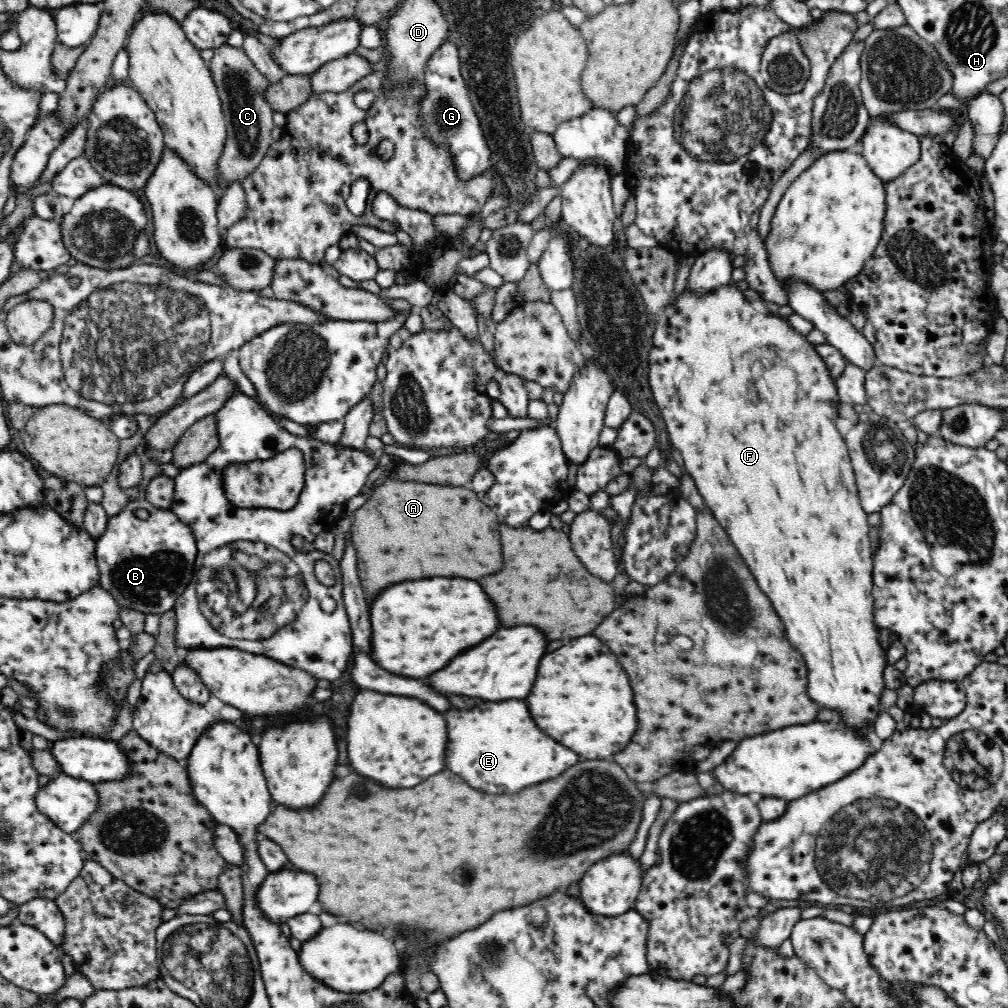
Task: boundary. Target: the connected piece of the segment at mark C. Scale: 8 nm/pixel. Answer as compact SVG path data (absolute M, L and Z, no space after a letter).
M224 43L214 49L213 58L210 60L212 78L214 79L220 101L224 103L223 111L226 115L227 135L221 157L217 162L217 174L223 188L234 184L236 180L242 183L246 176L250 176L270 150L273 142L272 113L274 110L266 102L263 92L269 85L268 79L254 66L241 48L236 48Z

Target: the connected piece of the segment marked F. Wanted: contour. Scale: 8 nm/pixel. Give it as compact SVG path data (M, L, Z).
M734 282L729 284L724 284L720 288L714 288L712 292L706 292L706 294L694 294L691 290L686 289L677 297L676 301L673 304L668 304L668 306L662 309L662 312L656 318L655 321L655 331L653 335L652 349L650 349L649 354L649 364L648 364L648 382L650 389L652 389L652 394L654 395L654 401L656 405L660 408L662 413L662 418L667 426L667 431L671 440L671 444L679 451L684 459L684 467L686 467L686 473L694 480L698 492L701 494L706 508L714 515L714 518L723 526L725 531L728 533L732 544L735 546L739 555L742 557L742 560L746 563L746 566L752 571L758 586L764 591L764 594L770 598L772 602L772 607L774 611L778 613L781 623L784 625L785 635L788 639L788 642L804 657L806 668L807 668L807 687L805 688L805 694L808 695L808 698L812 702L815 702L821 709L832 710L836 712L837 716L834 716L834 720L840 720L849 728L852 728L855 731L855 734L869 734L872 737L875 737L874 731L871 732L876 724L876 718L880 714L882 708L882 702L880 702L880 696L882 696L882 690L886 690L886 682L884 681L884 670L888 668L888 661L886 661L886 650L880 645L880 640L878 635L880 634L880 628L876 626L874 618L875 603L874 597L872 597L872 566L874 566L874 554L870 549L870 527L871 524L868 520L868 513L862 508L862 505L859 501L859 494L857 491L856 477L854 475L854 470L852 469L852 464L849 458L849 450L845 439L840 437L838 429L836 429L836 420L839 416L838 411L836 411L839 405L839 395L837 392L837 380L830 376L830 371L828 367L820 358L820 355L816 353L816 348L809 344L805 336L798 334L796 330L792 329L788 325L787 317L782 317L779 314L770 314L765 311L757 311L754 309L754 306L751 305L750 300L746 299L742 294L742 290L737 289L734 286Z

